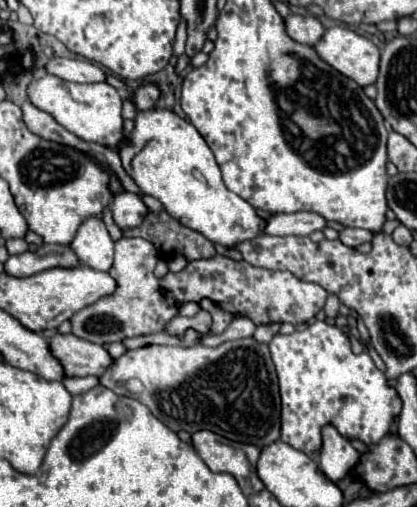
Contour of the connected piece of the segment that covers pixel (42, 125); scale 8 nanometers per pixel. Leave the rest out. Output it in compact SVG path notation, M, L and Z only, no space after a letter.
M30 102L22 104L22 118L24 118L24 124L28 126L28 130L38 134L40 138L60 142L60 144L66 144L66 146L72 146L72 148L78 148L78 150L90 154L90 146L84 140L80 140L72 132L64 130L50 114L38 110Z

